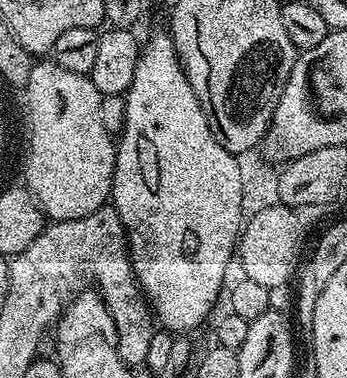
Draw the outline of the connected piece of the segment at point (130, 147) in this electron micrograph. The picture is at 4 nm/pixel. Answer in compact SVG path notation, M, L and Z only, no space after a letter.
M171 39L152 40L143 45L138 58L138 70L134 70L134 82L130 82L128 91L124 96L126 102L126 122L124 131L119 133L118 147L116 149L116 169L112 175L111 207L115 208L118 218L122 222L128 237L128 259L132 261L132 272L136 276L136 282L140 286L148 307L152 310L155 323L160 324L172 334L188 334L191 328L196 328L204 319L212 316L212 308L221 299L222 289L225 287L224 275L228 272L228 263L233 263L234 253L238 248L238 237L242 231L242 225L246 215L242 208L242 174L239 172L238 162L233 153L227 152L214 138L210 130L210 122L206 122L206 114L186 78L180 60L176 57L176 47Z

